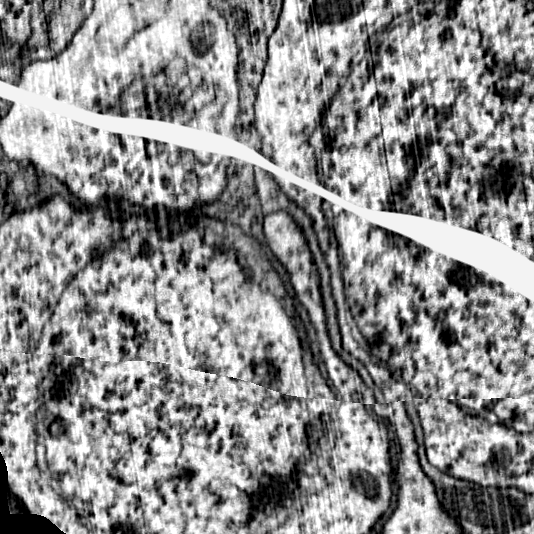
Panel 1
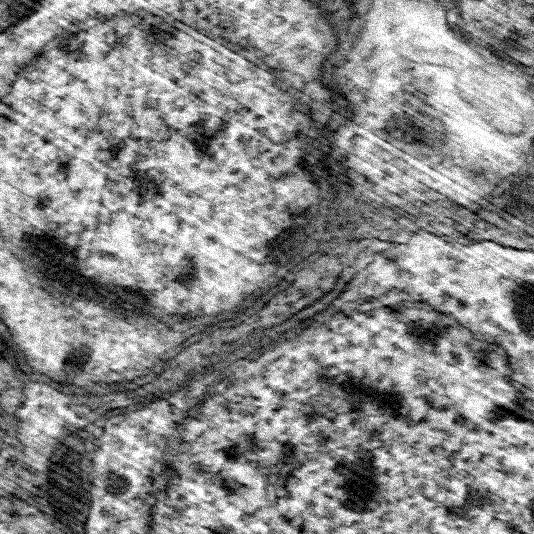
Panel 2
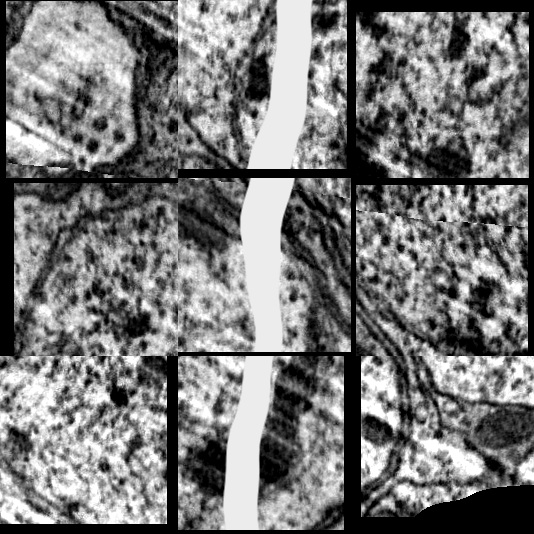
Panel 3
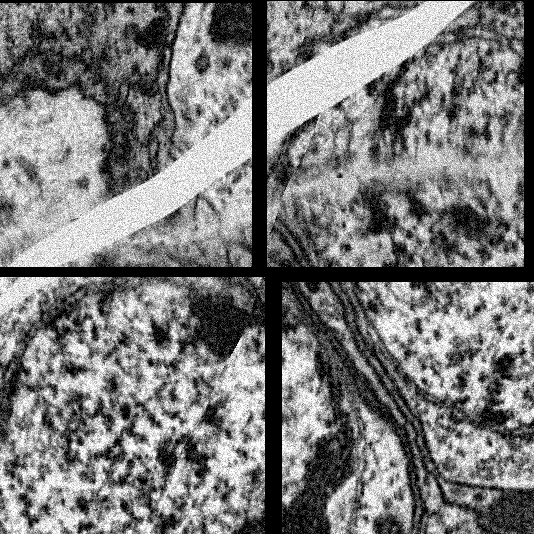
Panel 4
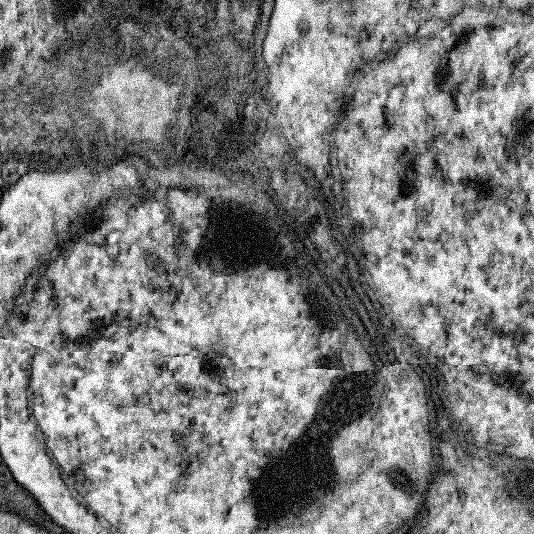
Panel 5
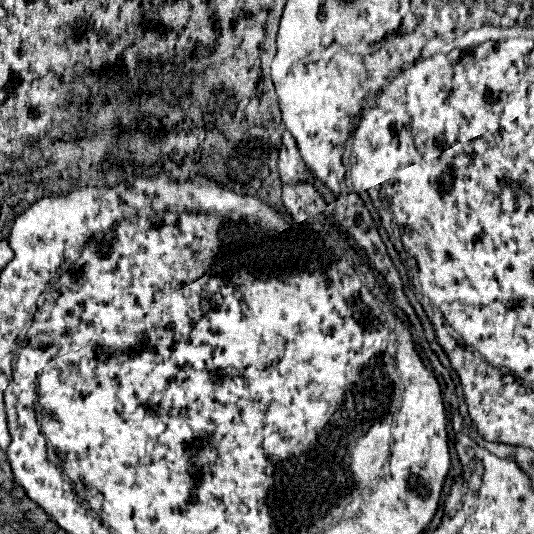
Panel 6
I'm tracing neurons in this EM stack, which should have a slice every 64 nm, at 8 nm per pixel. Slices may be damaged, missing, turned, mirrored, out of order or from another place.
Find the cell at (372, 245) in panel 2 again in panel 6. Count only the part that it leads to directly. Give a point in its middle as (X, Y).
(293, 170)

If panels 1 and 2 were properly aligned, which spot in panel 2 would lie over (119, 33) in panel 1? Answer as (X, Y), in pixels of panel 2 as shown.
(479, 89)

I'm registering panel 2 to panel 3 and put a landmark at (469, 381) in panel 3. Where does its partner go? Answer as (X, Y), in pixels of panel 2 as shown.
(117, 460)

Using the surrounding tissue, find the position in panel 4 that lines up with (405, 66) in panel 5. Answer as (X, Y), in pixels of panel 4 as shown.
(350, 106)

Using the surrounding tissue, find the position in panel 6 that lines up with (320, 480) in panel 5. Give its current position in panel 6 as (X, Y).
(333, 486)

